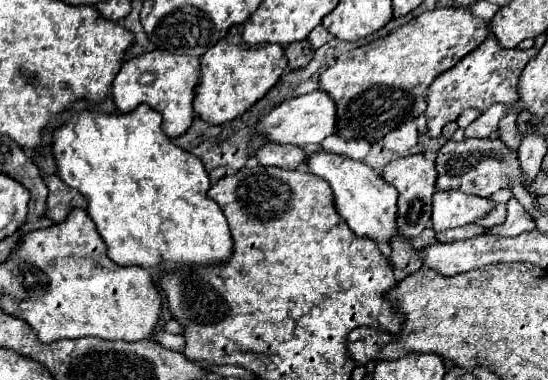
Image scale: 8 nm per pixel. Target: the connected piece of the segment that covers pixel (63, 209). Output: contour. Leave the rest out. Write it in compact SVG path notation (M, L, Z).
M49 176L45 180L47 188L49 188L49 198L47 198L47 216L51 216L51 220L55 222L63 222L67 220L67 214L73 208L87 208L87 200L83 194L79 194L77 198L77 190L69 188L59 176Z

